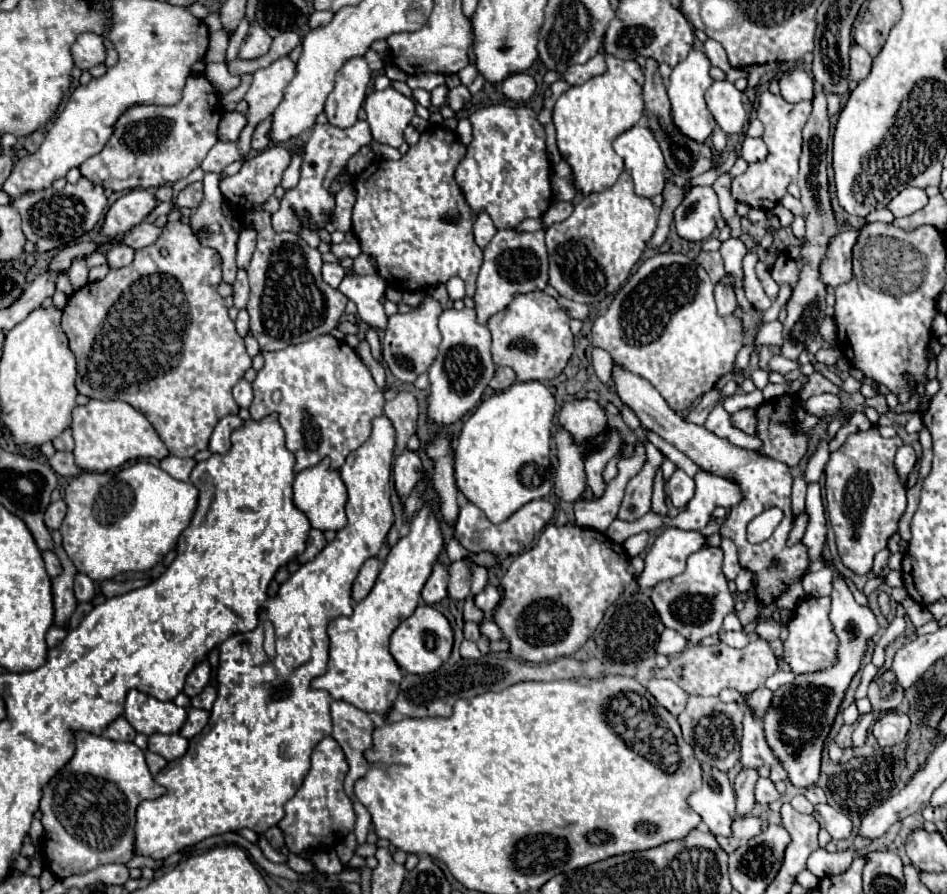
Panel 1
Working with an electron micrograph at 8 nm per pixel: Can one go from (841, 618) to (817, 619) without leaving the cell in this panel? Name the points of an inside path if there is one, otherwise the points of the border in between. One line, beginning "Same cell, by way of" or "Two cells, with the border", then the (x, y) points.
Two cells, with the border (795, 675), (825, 670), (835, 663), (838, 637), (835, 637), (834, 631), (831, 629), (829, 617), (831, 597)

